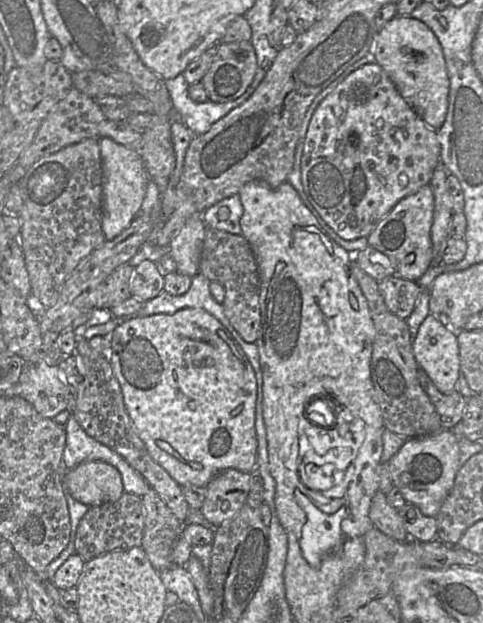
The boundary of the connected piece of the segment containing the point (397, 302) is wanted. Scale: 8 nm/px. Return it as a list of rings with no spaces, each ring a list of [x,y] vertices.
[[[397,275],[379,281],[378,288],[387,308],[404,320],[412,313],[420,292],[423,291],[416,281]]]

